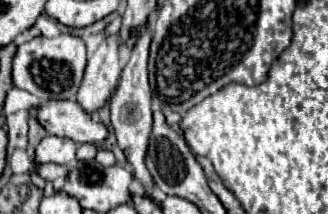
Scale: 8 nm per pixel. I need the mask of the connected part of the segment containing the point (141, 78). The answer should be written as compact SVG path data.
M144 26L140 30L138 42L134 44L132 56L122 70L122 80L110 98L110 116L112 116L114 134L118 138L120 148L124 150L128 162L134 166L134 178L138 182L142 182L148 196L150 196L152 186L154 186L152 176L144 164L144 156L146 156L146 148L148 148L148 136L152 130L152 108L150 108L152 92L148 86L148 46L150 46L150 40L152 40L152 30L150 30L150 26Z

